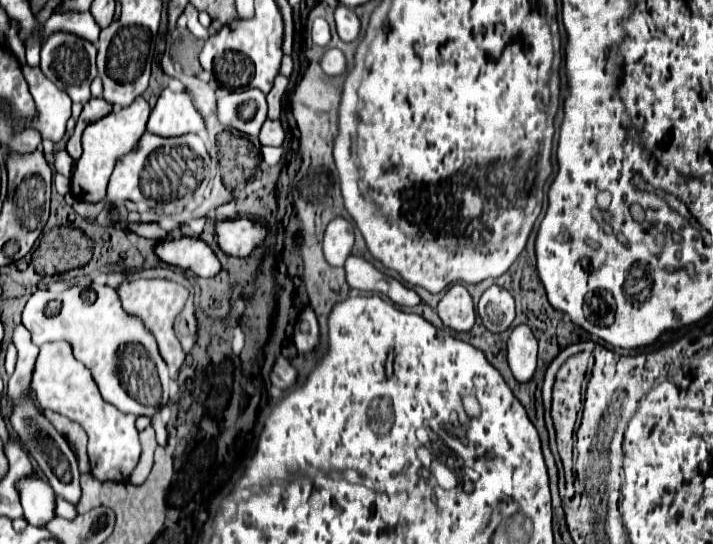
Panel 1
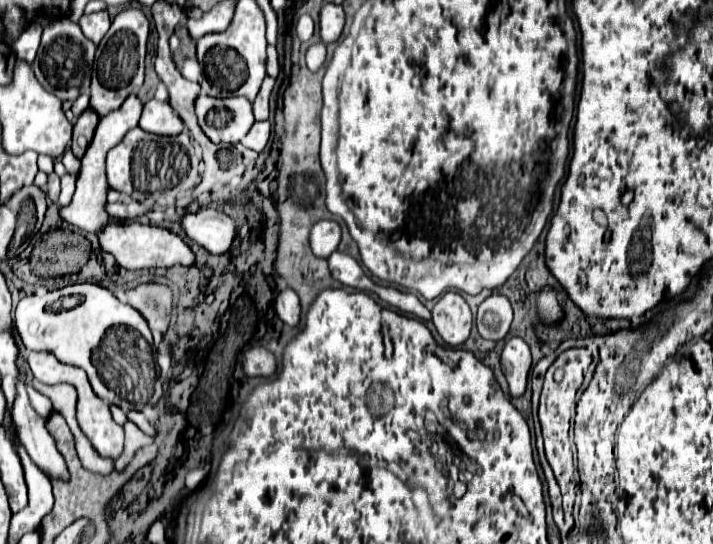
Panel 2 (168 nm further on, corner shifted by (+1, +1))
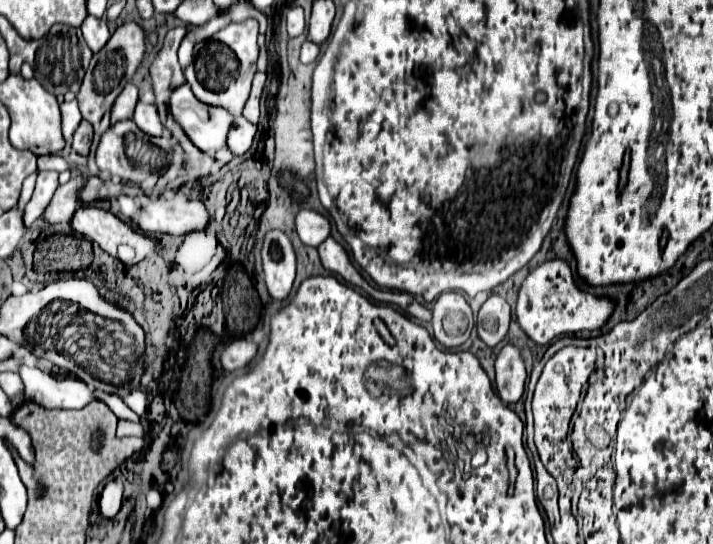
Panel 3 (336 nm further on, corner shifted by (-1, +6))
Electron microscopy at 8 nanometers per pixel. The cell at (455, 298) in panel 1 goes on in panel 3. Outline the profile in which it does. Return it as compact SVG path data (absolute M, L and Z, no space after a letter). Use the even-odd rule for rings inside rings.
M443 293L433 305L433 337L443 347L459 347L469 339L469 325L473 329L476 319L469 303L461 293Z

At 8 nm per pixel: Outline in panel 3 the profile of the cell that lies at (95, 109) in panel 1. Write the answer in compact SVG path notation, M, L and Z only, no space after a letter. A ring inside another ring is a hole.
M81 121L81 125L77 127L77 131L73 135L73 149L79 155L89 155L91 143L93 143L93 127L87 121Z

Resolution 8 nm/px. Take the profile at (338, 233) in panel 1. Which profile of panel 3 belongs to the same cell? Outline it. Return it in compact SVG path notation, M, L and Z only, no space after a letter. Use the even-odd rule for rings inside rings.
M303 209L295 217L295 231L303 245L317 247L321 241L325 241L325 237L329 237L331 225L321 213Z

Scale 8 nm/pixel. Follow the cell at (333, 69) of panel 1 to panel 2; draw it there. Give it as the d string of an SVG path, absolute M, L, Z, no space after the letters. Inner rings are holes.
M323 42L309 46L309 50L307 50L307 68L311 72L317 72L325 64L325 58L327 58L327 50L325 50Z

